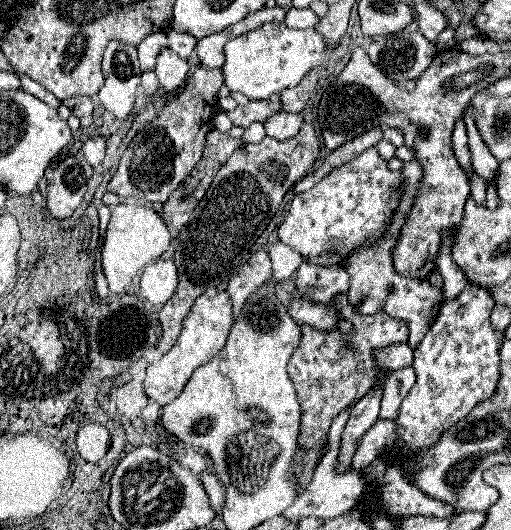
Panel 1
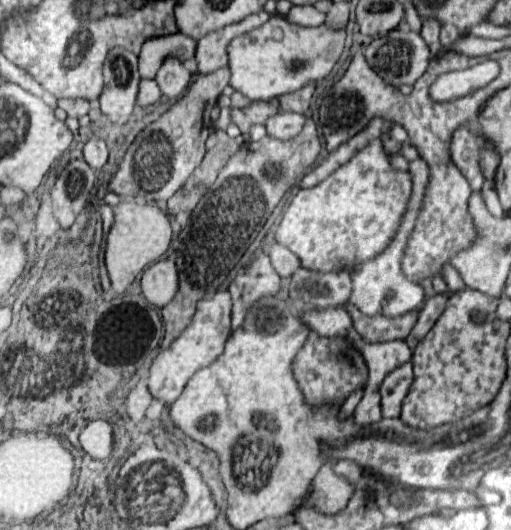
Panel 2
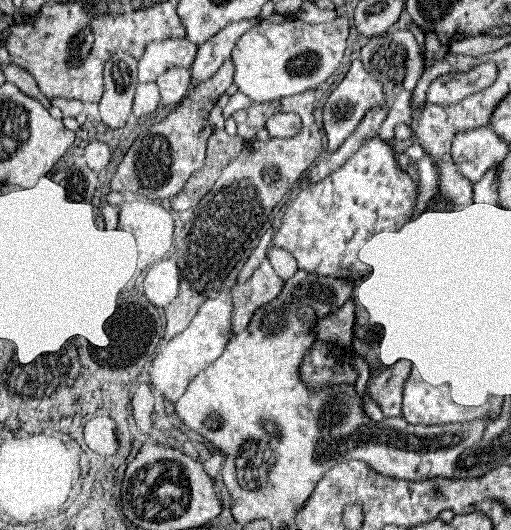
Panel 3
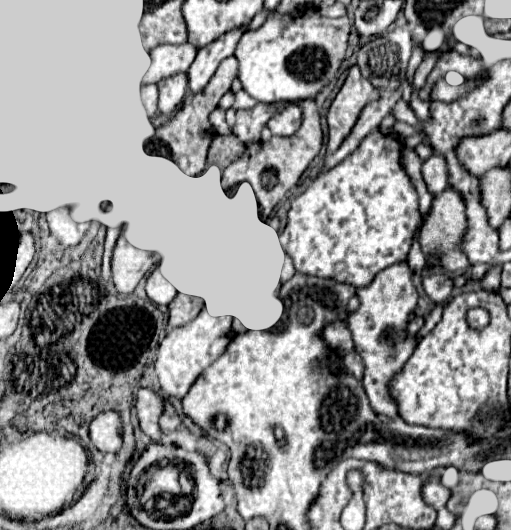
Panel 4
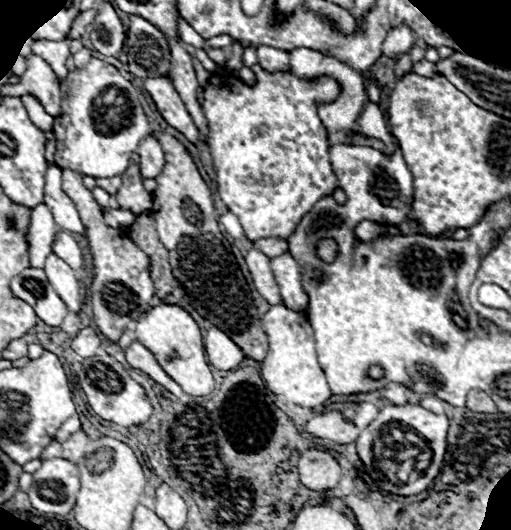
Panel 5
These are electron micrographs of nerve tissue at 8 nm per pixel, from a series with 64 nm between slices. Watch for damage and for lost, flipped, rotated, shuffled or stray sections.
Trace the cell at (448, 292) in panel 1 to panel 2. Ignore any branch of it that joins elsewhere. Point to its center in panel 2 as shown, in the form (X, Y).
(455, 283)

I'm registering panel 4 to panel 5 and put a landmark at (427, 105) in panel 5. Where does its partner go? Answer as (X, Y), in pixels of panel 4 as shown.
(482, 327)

